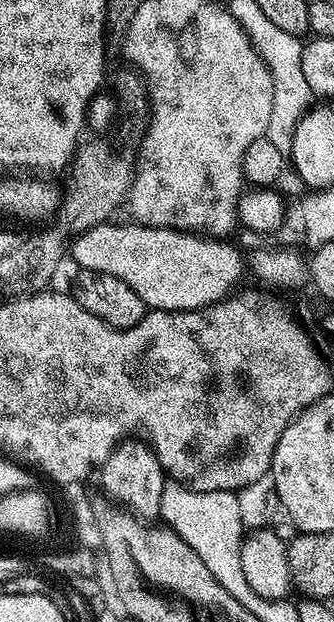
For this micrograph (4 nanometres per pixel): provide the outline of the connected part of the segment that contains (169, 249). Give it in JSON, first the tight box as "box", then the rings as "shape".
{"box":[69,222,239,312],"shape":[[[104,222],[94,225],[87,232],[74,237],[69,248],[69,256],[79,263],[85,272],[109,274],[125,286],[129,286],[146,304],[148,309],[161,312],[191,312],[194,308],[207,308],[224,299],[236,287],[239,280],[239,252],[231,242],[215,238],[204,238],[190,232],[176,232],[173,228],[151,228],[147,224],[113,224]]]}

